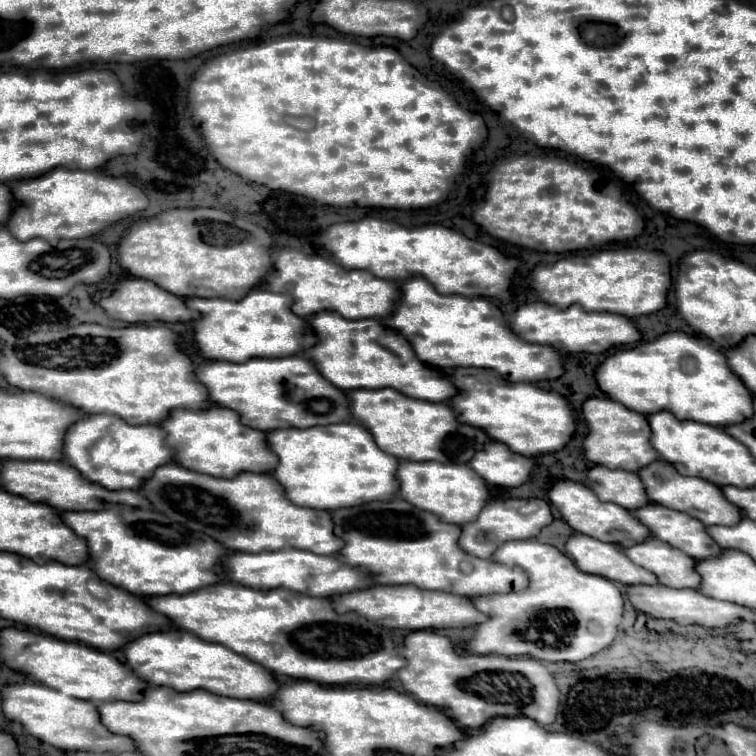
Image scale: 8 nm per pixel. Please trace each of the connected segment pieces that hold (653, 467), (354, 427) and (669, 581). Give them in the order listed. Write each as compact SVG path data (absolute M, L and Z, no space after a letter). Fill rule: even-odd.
M659 459L659 461L639 469L637 475L641 477L641 483L645 487L649 501L653 501L653 503L659 503L659 505L665 505L669 509L687 513L687 515L699 519L703 525L735 525L741 521L739 509L723 497L723 493L717 485L713 485L701 477L679 475L671 463L665 465L665 461ZM693 511L701 511L701 513L693 513Z
M355 421L309 429L275 429L267 433L269 449L279 457L271 475L287 491L287 499L299 507L337 509L369 501L391 499L399 483L395 479L397 459L381 451L371 433Z
M649 537L641 543L633 543L631 547L617 545L635 565L657 575L659 583L667 587L691 587L699 585L699 575L693 571L695 559L685 555L683 551L663 543L655 537Z

